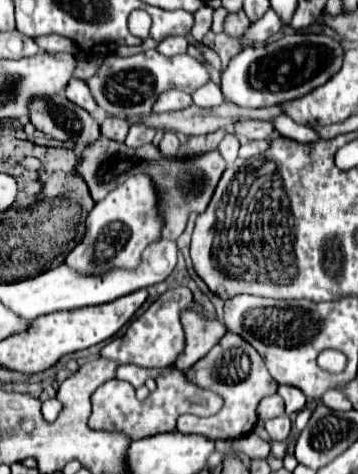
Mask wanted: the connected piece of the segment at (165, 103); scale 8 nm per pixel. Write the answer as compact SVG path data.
M167 91L159 95L159 99L153 105L153 113L169 113L169 111L181 111L191 105L191 95L183 91Z

